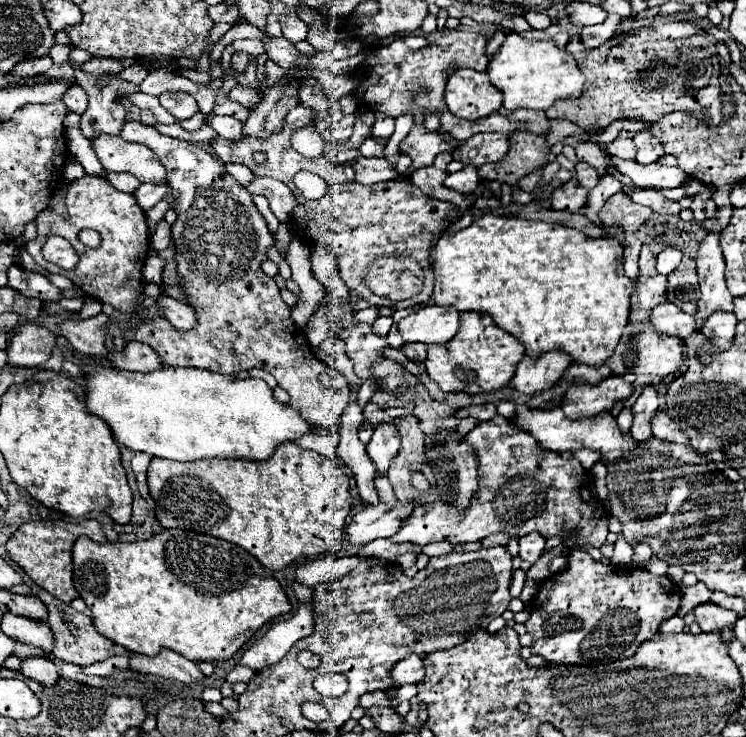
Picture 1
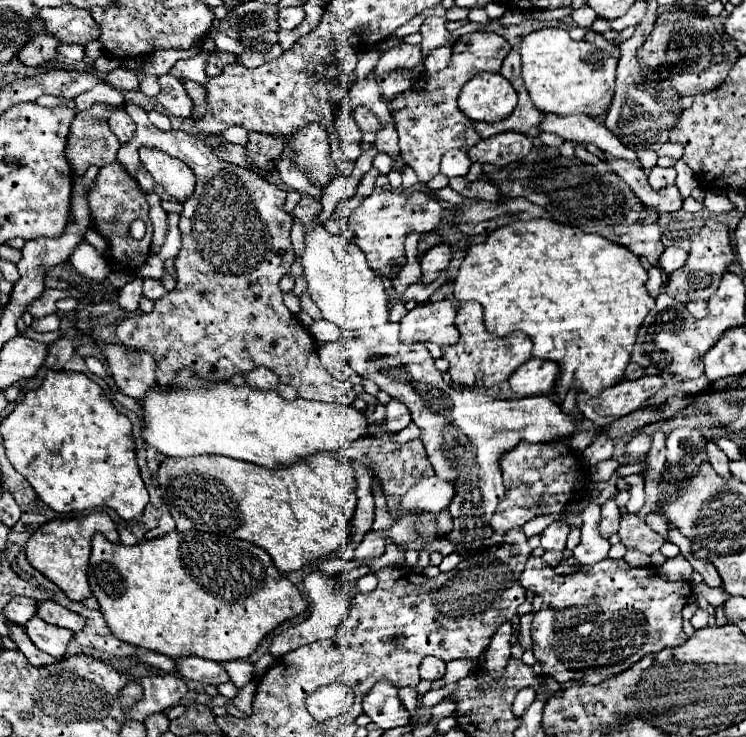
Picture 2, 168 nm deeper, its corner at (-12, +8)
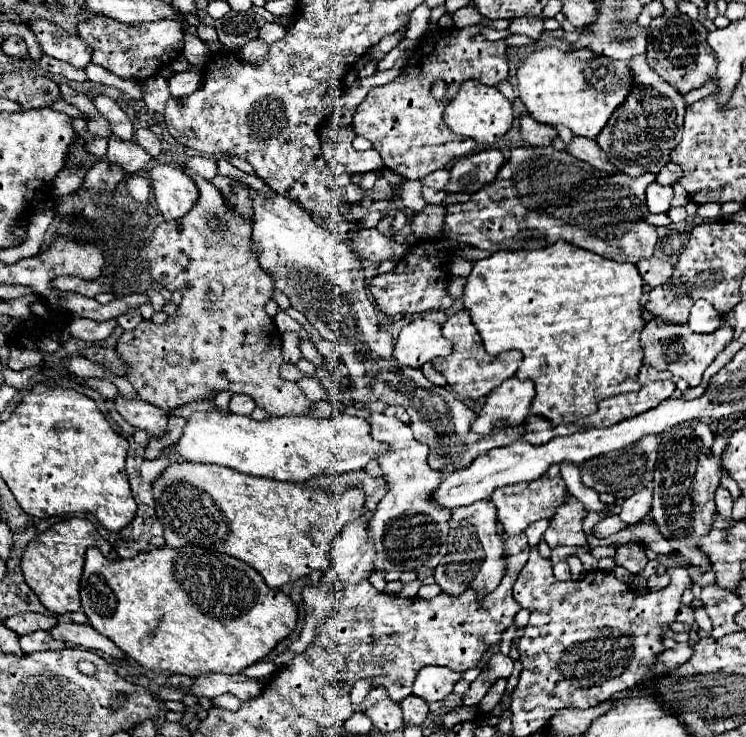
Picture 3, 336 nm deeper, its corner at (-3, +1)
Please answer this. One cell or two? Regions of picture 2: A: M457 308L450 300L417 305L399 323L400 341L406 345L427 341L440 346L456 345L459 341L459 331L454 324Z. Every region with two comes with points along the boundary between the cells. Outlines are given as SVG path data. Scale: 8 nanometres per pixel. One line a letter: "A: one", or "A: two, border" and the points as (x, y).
A: one

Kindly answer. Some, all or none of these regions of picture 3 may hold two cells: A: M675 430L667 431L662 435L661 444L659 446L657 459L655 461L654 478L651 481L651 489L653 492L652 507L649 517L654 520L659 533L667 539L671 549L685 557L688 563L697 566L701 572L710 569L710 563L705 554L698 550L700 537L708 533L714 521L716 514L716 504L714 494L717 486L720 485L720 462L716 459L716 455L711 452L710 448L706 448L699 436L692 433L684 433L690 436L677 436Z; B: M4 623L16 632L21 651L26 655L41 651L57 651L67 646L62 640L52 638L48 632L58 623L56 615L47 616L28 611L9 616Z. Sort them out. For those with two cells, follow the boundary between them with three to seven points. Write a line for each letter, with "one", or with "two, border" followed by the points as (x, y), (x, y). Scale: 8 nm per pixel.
A: one
B: two, border (47, 631), (35, 629), (18, 636)

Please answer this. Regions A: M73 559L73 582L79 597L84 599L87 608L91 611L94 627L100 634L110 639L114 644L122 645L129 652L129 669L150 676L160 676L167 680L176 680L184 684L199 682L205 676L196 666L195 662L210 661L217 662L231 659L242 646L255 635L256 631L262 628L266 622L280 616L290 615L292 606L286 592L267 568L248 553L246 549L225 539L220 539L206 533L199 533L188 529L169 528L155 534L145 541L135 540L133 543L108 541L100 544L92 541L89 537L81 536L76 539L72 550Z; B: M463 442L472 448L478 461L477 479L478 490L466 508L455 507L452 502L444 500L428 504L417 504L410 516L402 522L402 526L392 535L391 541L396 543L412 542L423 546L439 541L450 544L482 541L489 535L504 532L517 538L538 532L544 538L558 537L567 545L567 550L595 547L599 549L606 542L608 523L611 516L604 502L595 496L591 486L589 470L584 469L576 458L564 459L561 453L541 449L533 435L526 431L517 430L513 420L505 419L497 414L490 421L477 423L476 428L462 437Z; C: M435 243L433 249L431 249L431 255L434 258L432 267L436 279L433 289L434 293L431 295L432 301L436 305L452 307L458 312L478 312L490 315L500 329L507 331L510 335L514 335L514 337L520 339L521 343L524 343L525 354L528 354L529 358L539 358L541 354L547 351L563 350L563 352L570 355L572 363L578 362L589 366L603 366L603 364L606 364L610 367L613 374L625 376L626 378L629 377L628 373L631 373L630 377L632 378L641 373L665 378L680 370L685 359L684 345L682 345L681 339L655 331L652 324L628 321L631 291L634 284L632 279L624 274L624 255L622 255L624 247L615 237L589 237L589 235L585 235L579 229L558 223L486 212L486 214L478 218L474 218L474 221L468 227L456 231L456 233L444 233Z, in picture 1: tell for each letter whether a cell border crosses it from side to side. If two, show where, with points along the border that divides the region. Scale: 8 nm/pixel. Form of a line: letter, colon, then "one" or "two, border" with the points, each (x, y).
A: two, border (129, 652), (152, 655), (162, 647), (166, 647), (176, 650), (194, 662)
B: one
C: two, border (629, 322), (623, 329), (621, 337), (605, 363)

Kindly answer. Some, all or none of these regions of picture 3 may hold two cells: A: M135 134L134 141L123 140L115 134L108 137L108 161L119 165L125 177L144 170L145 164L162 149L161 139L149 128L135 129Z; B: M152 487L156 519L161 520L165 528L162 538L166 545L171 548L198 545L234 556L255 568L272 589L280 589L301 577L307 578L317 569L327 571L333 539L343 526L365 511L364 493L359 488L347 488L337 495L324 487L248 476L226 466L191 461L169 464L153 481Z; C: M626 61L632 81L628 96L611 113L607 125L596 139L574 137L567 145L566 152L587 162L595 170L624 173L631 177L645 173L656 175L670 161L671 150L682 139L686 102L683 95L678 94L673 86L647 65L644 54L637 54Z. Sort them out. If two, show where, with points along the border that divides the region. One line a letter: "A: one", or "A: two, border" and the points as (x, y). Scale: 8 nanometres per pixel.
A: two, border (134, 141), (143, 148), (152, 156)
B: one
C: two, border (596, 139), (596, 143), (620, 172)

